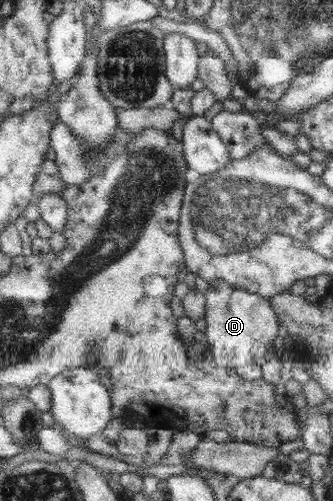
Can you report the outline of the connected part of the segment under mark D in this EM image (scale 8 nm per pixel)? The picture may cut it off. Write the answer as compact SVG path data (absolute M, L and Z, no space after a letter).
M223 279L210 281L207 293L205 337L215 363L226 368L244 367L250 363L261 366L268 360L274 341L278 339L281 321L271 298L234 287Z

